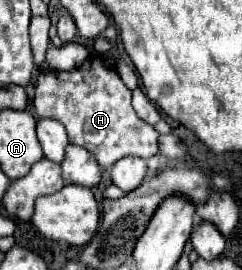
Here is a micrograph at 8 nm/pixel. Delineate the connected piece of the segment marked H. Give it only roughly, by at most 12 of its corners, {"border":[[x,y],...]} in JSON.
{"border":[[89,58],[37,78],[57,118],[101,168],[157,154],[115,70]]}

